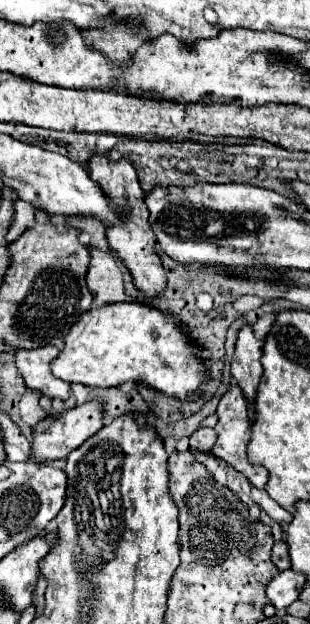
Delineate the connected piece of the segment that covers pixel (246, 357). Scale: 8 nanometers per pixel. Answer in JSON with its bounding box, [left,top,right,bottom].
[231,324,263,404]

